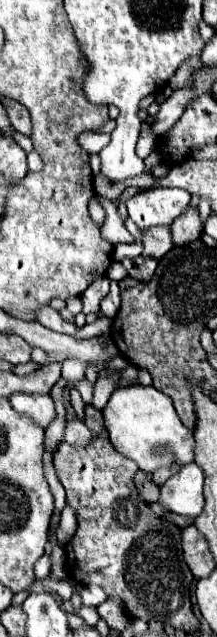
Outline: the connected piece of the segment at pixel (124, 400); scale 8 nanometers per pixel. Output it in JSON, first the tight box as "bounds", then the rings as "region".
{"bounds":[102,384,194,472],"region":[[[140,384],[128,388],[116,388],[102,414],[112,446],[122,456],[134,460],[138,468],[144,472],[154,472],[160,466],[188,464],[194,460],[192,454],[194,434],[182,424],[182,420],[174,410],[172,398],[166,396],[164,392]]]}

